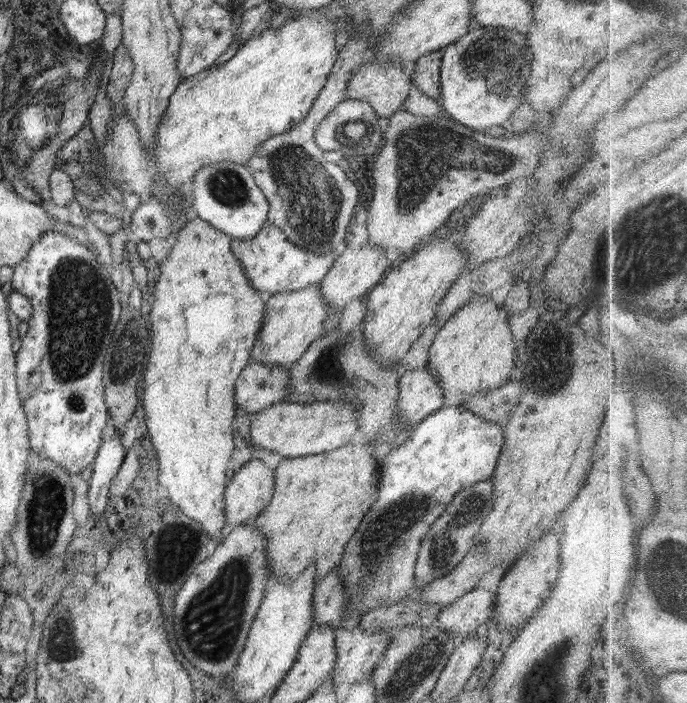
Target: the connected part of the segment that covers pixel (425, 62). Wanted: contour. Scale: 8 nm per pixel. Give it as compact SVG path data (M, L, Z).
M443 49L421 56L416 62L413 84L425 96L438 101L441 98L441 56Z

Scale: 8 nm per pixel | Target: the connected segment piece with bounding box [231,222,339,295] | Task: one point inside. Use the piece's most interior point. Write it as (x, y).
(273, 264)

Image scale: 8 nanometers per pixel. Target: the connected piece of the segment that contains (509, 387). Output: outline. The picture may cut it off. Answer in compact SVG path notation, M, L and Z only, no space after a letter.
M510 381L486 393L470 395L468 399L464 399L462 407L488 422L504 424L509 418L510 411L514 411L514 406L518 405L520 393L522 384Z

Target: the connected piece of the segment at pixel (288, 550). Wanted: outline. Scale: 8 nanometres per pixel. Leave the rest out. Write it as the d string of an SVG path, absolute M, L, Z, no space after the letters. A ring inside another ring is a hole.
M348 443L340 448L306 457L282 458L275 469L274 494L267 508L252 520L254 529L262 533L269 542L267 558L271 567L272 579L291 583L306 568L315 566L316 588L312 591L313 611L315 612L314 627L332 625L338 627L358 625L362 620L361 612L351 610L349 602L344 597L343 580L337 572L342 561L346 544L353 538L354 530L358 530L360 522L366 516L370 506L378 500L378 470L381 463L381 453L370 448L370 445Z

